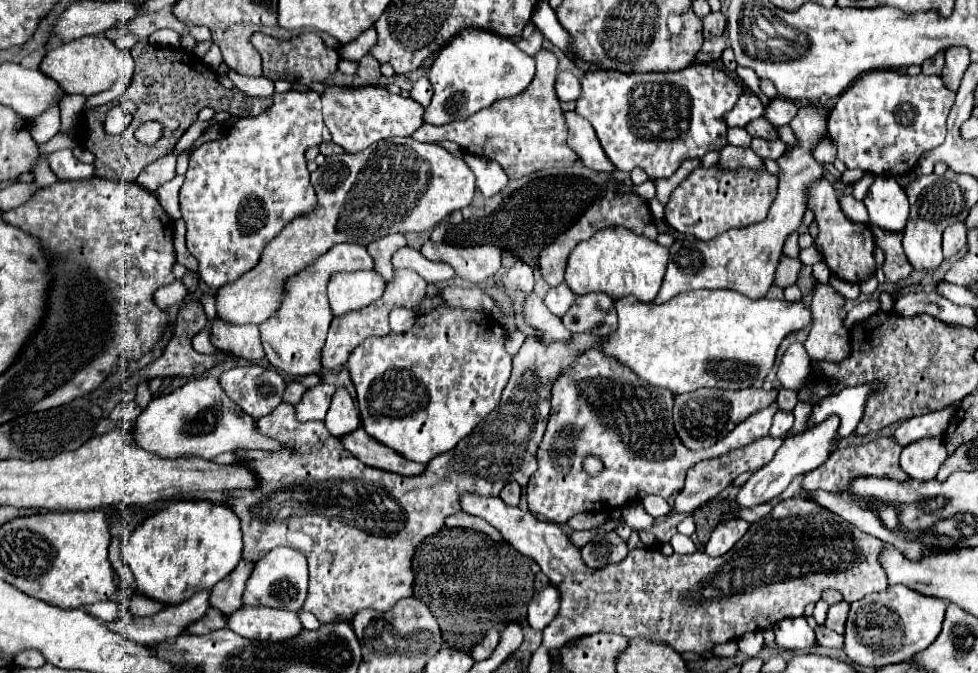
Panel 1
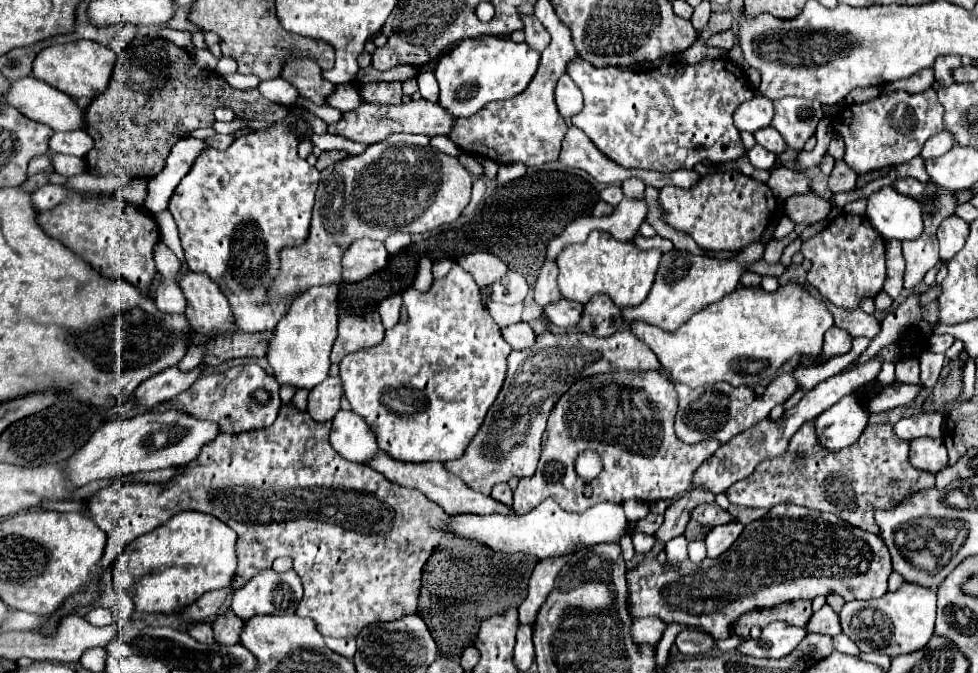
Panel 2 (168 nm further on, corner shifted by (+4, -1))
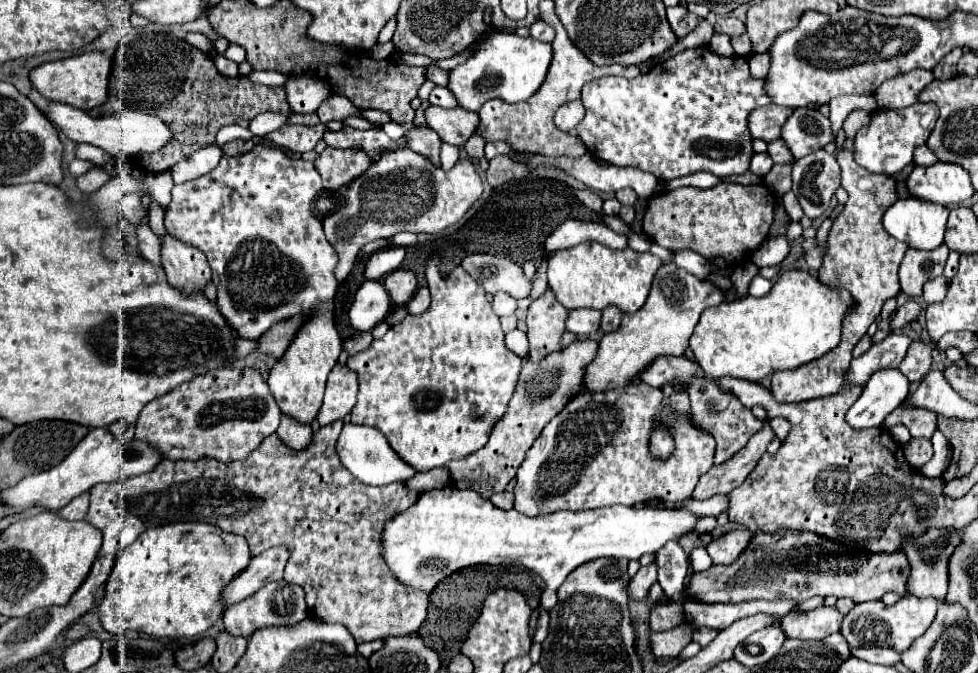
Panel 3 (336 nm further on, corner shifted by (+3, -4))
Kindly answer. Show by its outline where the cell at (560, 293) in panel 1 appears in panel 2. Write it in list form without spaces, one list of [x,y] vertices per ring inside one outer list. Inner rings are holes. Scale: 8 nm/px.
[[[561,298],[557,304],[545,308],[545,316],[559,328],[575,328],[583,316],[583,304]]]

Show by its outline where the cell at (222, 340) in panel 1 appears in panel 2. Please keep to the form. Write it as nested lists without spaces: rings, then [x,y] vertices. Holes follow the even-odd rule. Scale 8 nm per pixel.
[[[185,270],[179,276],[179,288],[185,294],[185,314],[191,320],[195,332],[207,336],[211,330],[217,330],[219,334],[237,330],[225,294],[209,276],[203,272]]]

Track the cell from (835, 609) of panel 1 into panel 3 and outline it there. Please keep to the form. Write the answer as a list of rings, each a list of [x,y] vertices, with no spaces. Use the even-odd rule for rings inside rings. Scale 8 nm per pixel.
[[[818,607],[808,613],[788,613],[780,627],[786,637],[794,639],[824,639],[826,635],[838,633],[842,615],[836,607]]]

